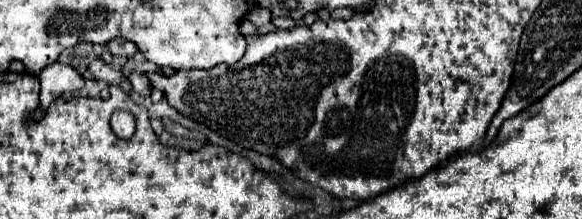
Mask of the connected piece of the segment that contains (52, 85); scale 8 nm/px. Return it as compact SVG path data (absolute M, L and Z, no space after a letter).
M58 61L48 65L44 71L40 71L38 79L42 83L42 91L40 91L40 105L42 107L48 107L62 93L78 91L84 85L82 75L78 75L70 65L64 65Z

